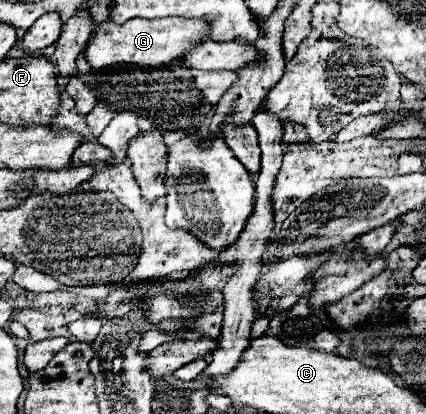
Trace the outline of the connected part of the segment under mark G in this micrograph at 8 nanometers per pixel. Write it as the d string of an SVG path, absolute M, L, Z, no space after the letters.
M160 17L160 19L128 19L124 25L114 25L112 21L96 27L94 37L86 45L86 59L92 69L106 69L116 63L134 63L142 67L170 65L180 59L180 53L192 45L192 41L208 41L210 23L204 19L184 19L184 17Z

